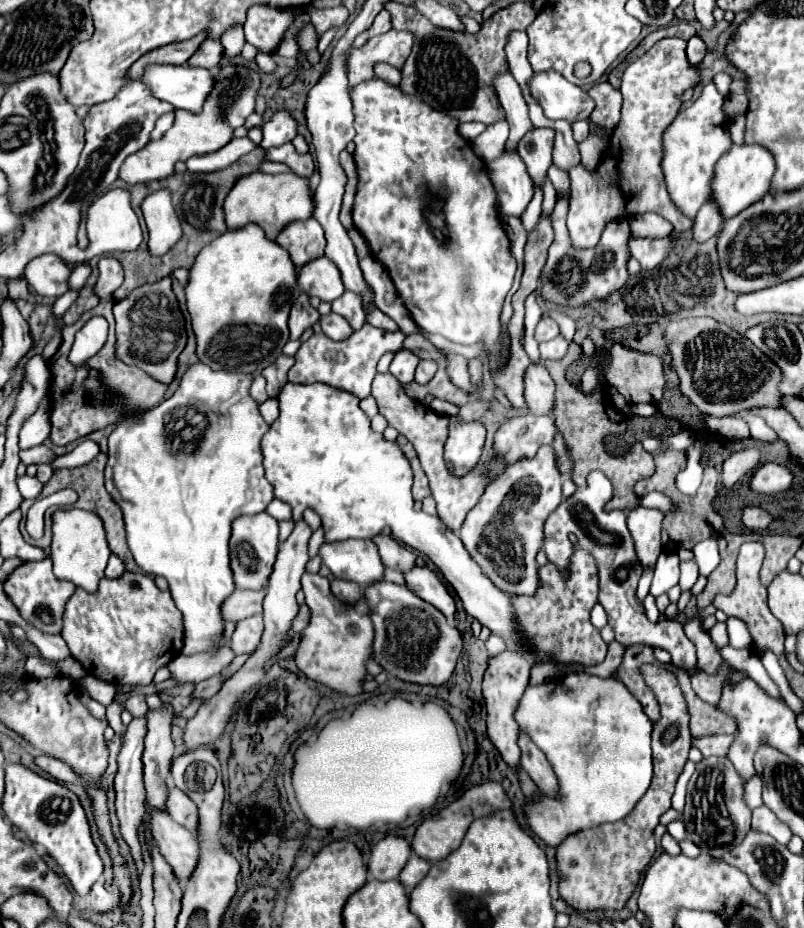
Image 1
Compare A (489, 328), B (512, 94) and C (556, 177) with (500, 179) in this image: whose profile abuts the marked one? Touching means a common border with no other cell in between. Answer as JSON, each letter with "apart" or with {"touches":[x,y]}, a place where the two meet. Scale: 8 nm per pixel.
{"A":{"touches":[493,188]},"B":{"touches":[510,152]},"C":"apart"}

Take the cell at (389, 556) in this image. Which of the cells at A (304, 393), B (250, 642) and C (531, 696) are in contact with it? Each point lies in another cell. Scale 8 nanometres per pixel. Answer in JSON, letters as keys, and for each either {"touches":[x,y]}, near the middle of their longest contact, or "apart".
{"A":{"touches":[404,544]},"B":"apart","C":"apart"}

